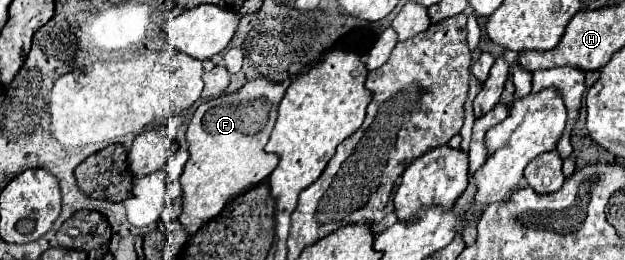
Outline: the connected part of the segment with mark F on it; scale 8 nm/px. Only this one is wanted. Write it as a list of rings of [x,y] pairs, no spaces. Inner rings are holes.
[[[251,80],[241,90],[207,100],[195,110],[187,128],[189,160],[181,174],[181,190],[183,190],[183,214],[179,218],[181,224],[185,224],[191,230],[203,226],[203,222],[209,222],[211,218],[217,217],[223,211],[227,200],[259,184],[277,168],[279,156],[265,152],[265,144],[269,140],[269,134],[277,118],[279,100],[283,98],[287,86],[289,82],[275,84],[267,80]]]

